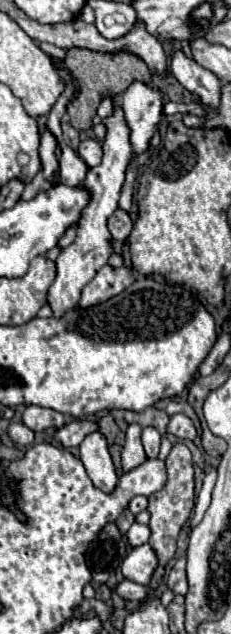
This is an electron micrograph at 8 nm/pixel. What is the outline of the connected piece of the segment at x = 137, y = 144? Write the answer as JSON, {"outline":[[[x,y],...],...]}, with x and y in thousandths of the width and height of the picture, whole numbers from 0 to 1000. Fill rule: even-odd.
{"outline":[[[580,129],[528,148],[528,174],[545,192],[571,205],[563,221],[580,243],[606,243],[641,233],[641,221],[658,218],[675,196],[701,186],[710,145],[693,139],[658,139],[632,129]]]}

